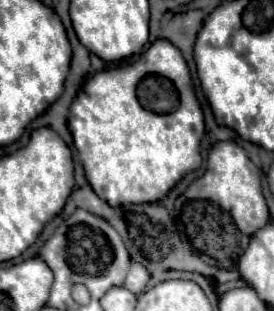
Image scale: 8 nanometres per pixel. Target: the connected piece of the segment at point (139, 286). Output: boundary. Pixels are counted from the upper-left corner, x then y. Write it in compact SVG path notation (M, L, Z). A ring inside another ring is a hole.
M131 263L129 273L127 273L127 277L125 277L125 287L127 287L131 293L141 295L141 293L145 291L147 281L149 281L149 271L147 271L143 265L139 265L139 263Z

